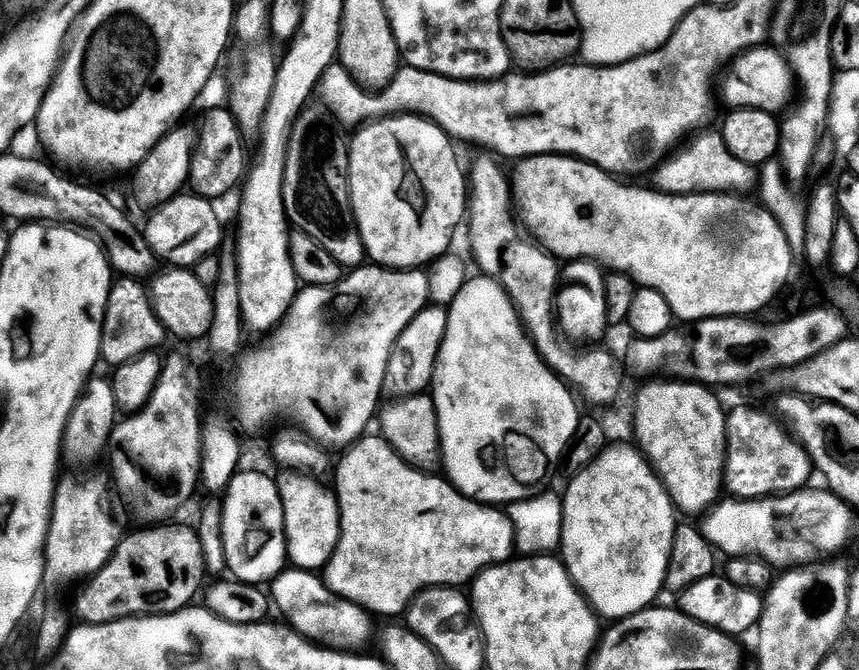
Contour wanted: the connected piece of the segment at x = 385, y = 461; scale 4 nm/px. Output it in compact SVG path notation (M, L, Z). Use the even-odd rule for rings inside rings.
M373 434L365 435L363 438L356 441L355 444L351 445L343 453L345 454L344 457L340 460L340 465L336 468L336 488L334 487L334 495L336 497L336 501L340 504L340 541L338 542L338 546L334 550L334 554L330 558L330 562L326 565L322 572L322 579L325 584L327 584L329 590L334 593L334 595L340 597L342 600L349 600L351 604L359 604L361 608L364 609L365 612L369 614L375 614L377 612L380 616L392 616L388 618L396 618L396 616L405 611L408 605L412 603L412 600L415 598L417 592L423 592L425 588L446 588L449 586L464 586L467 585L469 582L476 579L477 576L480 575L481 572L484 571L485 568L490 568L494 564L503 564L511 559L514 556L514 549L516 546L516 535L514 534L514 530L512 529L512 523L509 522L507 515L499 507L496 506L489 506L487 504L479 504L477 500L472 500L468 496L462 495L451 482L449 482L443 475L440 476L432 476L436 474L429 474L427 471L421 470L411 464L408 461L404 460L400 457L390 445L388 445L387 440L384 439L383 435L375 434L376 436L372 436Z

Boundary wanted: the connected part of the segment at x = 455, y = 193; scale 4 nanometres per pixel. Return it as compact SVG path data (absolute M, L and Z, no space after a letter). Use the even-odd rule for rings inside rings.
M400 114L404 116L389 115L387 118L376 118L368 124L356 137L351 137L348 150L348 193L352 199L352 213L356 215L356 225L360 231L360 237L364 243L364 251L367 259L373 265L382 268L398 268L401 270L420 270L431 265L449 251L452 239L456 236L456 227L463 225L468 211L468 201L470 199L470 180L466 175L466 168L460 165L460 160L456 157L457 145L451 136L433 124L431 120L425 120L419 114Z

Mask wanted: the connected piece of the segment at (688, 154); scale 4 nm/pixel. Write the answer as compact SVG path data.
M719 131L704 132L657 170L654 186L665 195L746 192L752 184L752 172L754 170L751 165L734 158L725 146L724 137Z

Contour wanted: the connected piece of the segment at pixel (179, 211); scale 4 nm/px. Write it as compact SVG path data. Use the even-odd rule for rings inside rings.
M177 194L165 204L155 209L149 218L148 225L143 225L142 235L148 243L148 250L153 257L169 260L172 266L192 266L205 253L212 254L224 240L224 228L220 225L220 216L216 213L217 206L211 199L199 194L184 196Z

